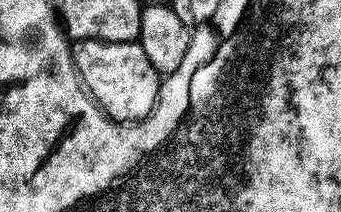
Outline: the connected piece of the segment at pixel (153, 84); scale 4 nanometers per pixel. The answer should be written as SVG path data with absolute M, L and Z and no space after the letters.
M78 40L71 45L71 49L80 83L84 85L88 95L99 104L101 110L107 113L109 119L117 122L135 122L151 114L160 96L162 77L154 70L154 66L150 66L150 58L146 58L140 43L105 44L102 40Z

